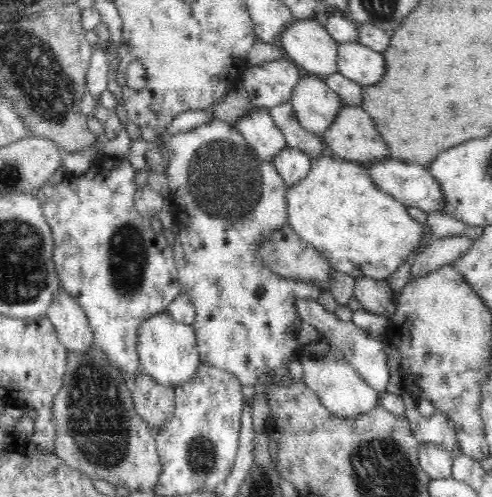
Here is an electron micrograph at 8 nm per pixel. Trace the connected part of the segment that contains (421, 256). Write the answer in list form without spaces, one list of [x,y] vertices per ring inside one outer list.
[[[462,235],[446,238],[434,237],[433,241],[413,259],[413,264],[410,266],[410,280],[427,276],[442,266],[454,263],[471,248],[474,242],[473,239]]]

